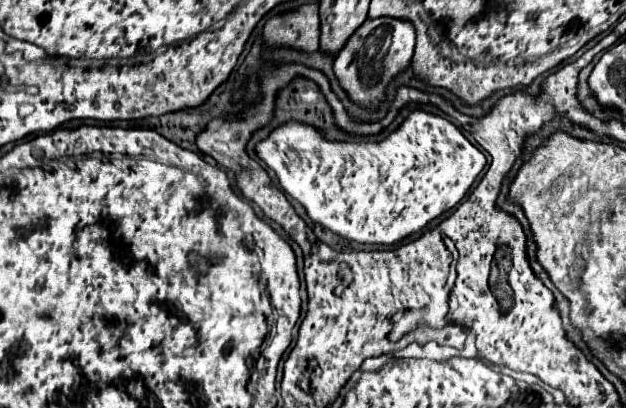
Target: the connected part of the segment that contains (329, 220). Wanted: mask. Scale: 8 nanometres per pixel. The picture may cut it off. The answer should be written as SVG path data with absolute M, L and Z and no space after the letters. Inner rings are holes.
M422 108L412 110L390 136L368 142L328 140L318 126L288 120L256 144L256 154L276 172L282 190L298 200L316 224L352 242L386 246L422 232L432 220L456 208L486 166L486 156L454 122Z

